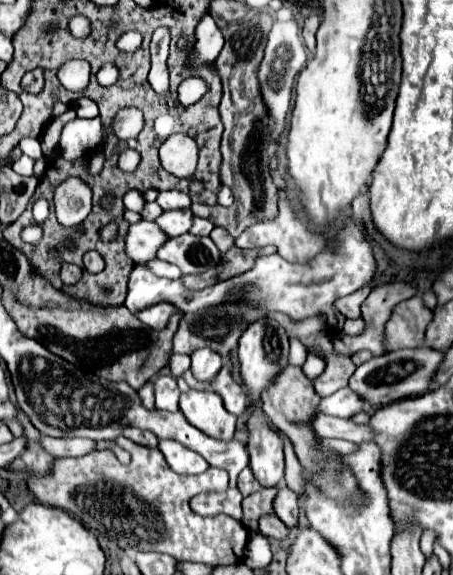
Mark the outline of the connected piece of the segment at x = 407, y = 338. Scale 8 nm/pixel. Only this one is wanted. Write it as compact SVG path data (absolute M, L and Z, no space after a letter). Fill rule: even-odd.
M421 295L395 305L391 315L391 351L423 345L425 329L431 319L433 313L425 307Z

